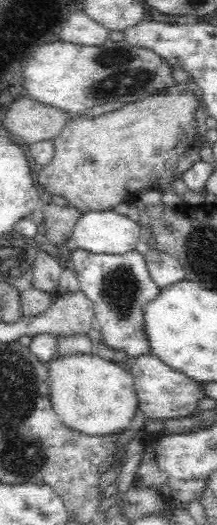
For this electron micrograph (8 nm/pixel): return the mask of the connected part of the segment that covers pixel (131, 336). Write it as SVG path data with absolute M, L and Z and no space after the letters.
M77 248L71 252L69 264L78 275L79 288L91 301L94 319L101 326L101 342L126 352L131 361L149 353L151 348L143 327L143 313L146 304L154 302L162 288L152 280L144 255L136 249L124 254L96 254Z

